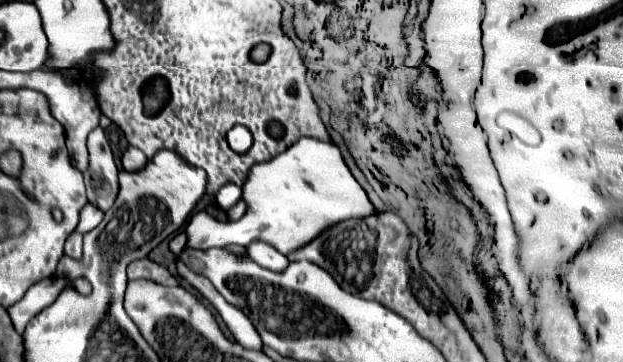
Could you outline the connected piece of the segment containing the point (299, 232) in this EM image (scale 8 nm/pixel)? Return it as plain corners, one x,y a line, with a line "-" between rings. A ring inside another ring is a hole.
299,138
273,160
255,164
247,176
247,184
249,194
245,198
245,216
237,222
217,222
207,212
195,212
185,226
189,236
187,246
247,246
261,240
287,256
289,252
295,252
295,248
309,244
315,236
319,236
319,232
331,228
331,224
375,214
367,192
351,174
341,150
317,138

